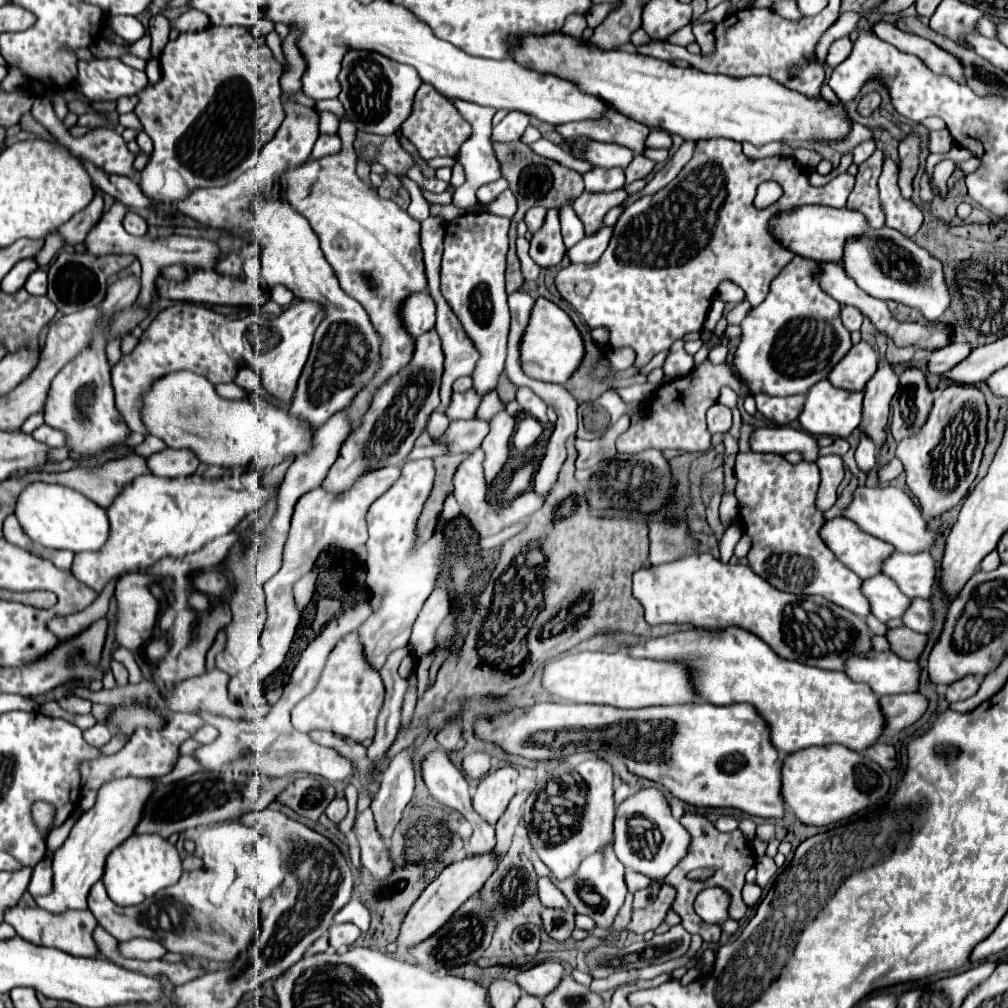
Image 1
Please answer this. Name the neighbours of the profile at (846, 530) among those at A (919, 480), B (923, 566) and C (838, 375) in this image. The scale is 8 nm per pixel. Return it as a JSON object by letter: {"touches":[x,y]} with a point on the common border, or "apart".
{"A":"apart","B":{"touches":[886,560]},"C":"apart"}

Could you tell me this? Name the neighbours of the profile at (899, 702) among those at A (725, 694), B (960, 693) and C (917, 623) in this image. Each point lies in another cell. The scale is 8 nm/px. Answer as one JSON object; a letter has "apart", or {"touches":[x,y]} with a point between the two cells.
{"A":{"touches":[883,713]},"B":"apart","C":"apart"}

